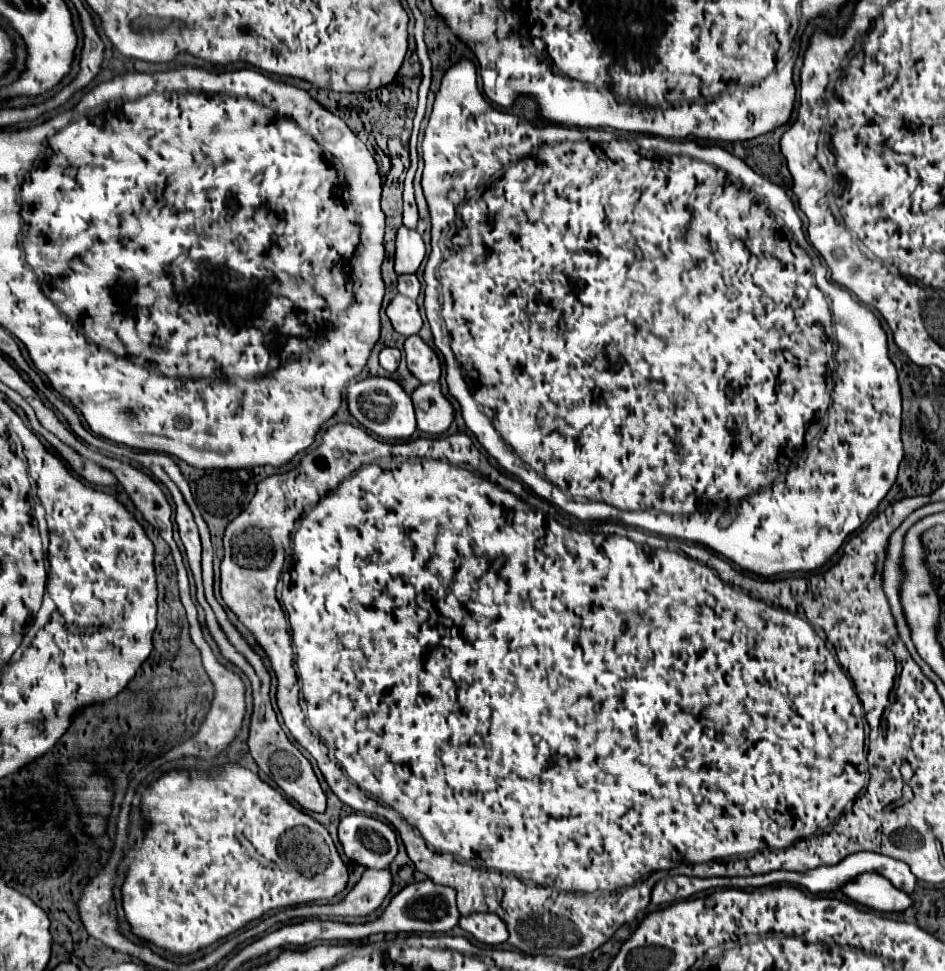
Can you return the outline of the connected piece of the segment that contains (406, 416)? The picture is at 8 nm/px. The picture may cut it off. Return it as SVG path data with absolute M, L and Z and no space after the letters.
M368 376L362 382L348 386L348 408L352 416L380 438L410 438L416 432L412 398L406 390L388 376Z

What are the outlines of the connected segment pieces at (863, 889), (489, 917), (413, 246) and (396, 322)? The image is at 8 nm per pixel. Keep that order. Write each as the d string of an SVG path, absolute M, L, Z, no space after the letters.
M860 874L856 880L844 884L842 894L852 902L858 902L866 908L878 912L902 912L912 906L912 898L902 890L894 888L884 876L880 874Z
M472 912L472 916L462 916L460 926L484 944L502 944L508 940L508 926L490 912Z
M400 226L396 236L394 270L398 274L414 274L420 268L424 256L426 256L426 246L422 236L416 230Z
M398 294L386 308L386 314L394 326L394 330L402 336L418 334L422 328L422 316L418 304L412 298L404 298Z

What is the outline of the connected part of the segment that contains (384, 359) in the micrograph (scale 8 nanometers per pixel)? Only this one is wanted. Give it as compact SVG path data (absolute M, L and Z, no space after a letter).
M384 348L380 352L380 366L388 372L394 372L400 362L400 350L398 348Z

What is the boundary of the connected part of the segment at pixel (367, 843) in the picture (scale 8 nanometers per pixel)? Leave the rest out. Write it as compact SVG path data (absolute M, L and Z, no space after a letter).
M350 814L338 826L338 838L344 854L366 868L388 868L398 852L394 830L376 818Z

